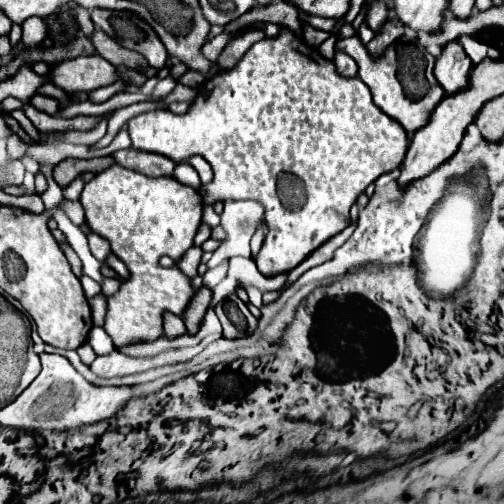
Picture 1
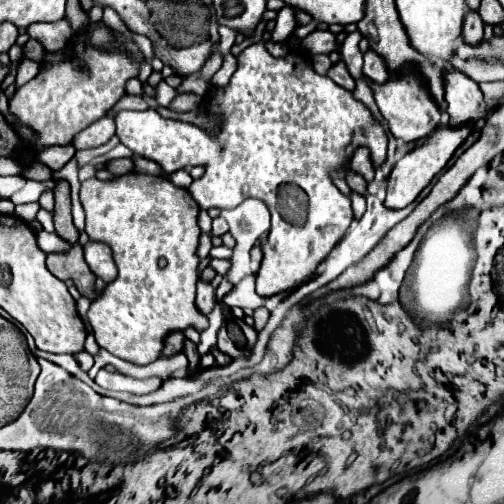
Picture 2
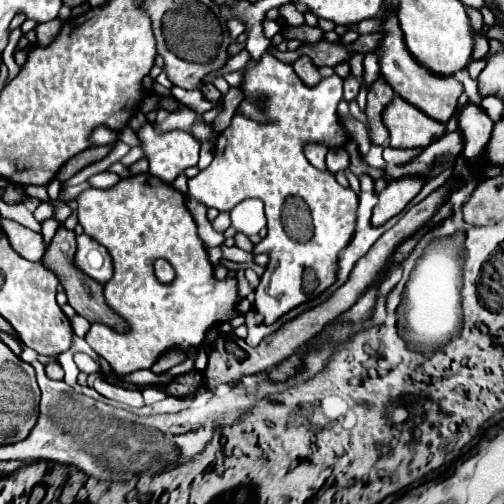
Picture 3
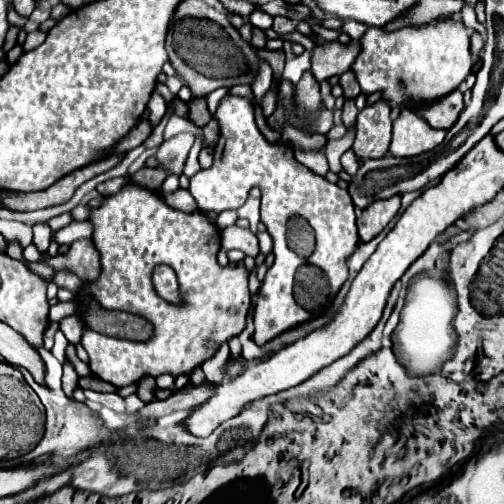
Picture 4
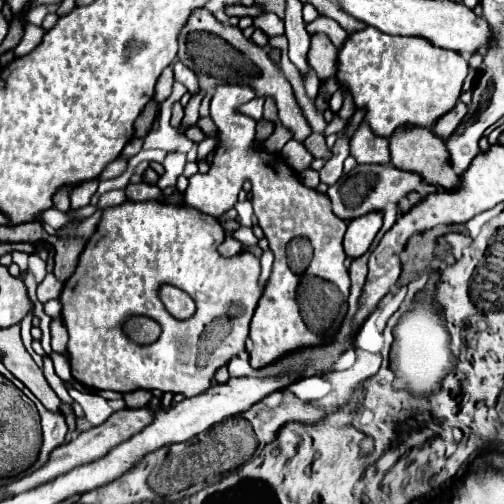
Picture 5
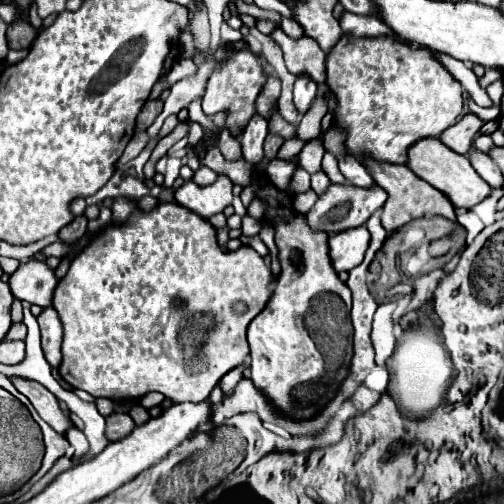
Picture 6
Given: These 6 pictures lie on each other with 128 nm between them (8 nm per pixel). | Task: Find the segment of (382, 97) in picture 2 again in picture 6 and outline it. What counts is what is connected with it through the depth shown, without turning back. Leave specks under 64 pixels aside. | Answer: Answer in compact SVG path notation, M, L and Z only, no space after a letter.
M422 140L420 144L412 146L412 152L408 152L408 168L412 168L434 188L442 190L452 200L452 204L462 210L472 210L476 204L480 204L492 194L492 186L474 170L470 160L462 154L452 152L440 140Z

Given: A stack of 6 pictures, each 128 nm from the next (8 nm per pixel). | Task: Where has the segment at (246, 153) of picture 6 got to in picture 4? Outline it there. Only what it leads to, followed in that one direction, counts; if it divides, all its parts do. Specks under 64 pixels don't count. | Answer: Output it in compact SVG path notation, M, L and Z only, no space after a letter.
M264 62L264 68L260 70L260 76L256 76L256 84L252 84L252 92L254 92L254 98L256 98L256 104L258 104L258 106L260 106L262 98L264 98L264 94L266 94L266 92L270 90L270 86L272 86L272 76L274 76L274 72L272 72L270 64Z

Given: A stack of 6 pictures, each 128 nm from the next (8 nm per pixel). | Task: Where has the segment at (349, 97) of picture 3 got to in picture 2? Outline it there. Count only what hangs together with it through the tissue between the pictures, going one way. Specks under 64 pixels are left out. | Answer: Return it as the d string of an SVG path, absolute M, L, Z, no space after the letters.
M338 62L338 64L334 64L330 70L328 70L328 76L336 82L336 84L340 84L342 88L346 88L346 90L354 90L354 86L356 86L356 80L350 76L350 72L346 70L346 66L344 66L344 62Z

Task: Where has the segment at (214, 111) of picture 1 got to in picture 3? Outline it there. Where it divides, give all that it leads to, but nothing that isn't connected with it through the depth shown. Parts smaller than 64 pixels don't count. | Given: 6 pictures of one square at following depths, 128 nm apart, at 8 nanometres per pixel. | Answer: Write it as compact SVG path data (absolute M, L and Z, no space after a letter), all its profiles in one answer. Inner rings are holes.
M266 54L258 64L248 62L242 90L254 102L256 98L266 98L264 114L272 118L272 124L254 122L228 126L222 132L222 138L226 140L224 148L216 148L212 164L188 180L188 194L206 208L216 208L220 212L230 212L246 198L260 198L264 202L268 236L262 244L270 254L270 262L256 288L254 310L264 316L262 324L274 324L280 316L309 300L311 295L302 292L304 268L314 268L318 274L320 284L315 289L315 296L336 282L338 254L354 234L358 210L356 192L342 188L332 174L316 170L302 152L308 142L324 142L326 146L344 146L348 142L344 128L336 118L336 106L342 100L342 78L334 74L324 78L318 86L308 88L290 64ZM296 102L300 108L290 106ZM168 132L158 138L156 144L146 148L150 160L150 174L162 182L172 182L188 166L198 164L200 144L192 134L186 132ZM288 196L300 196L312 212L314 238L306 244L290 240L282 228L280 208Z

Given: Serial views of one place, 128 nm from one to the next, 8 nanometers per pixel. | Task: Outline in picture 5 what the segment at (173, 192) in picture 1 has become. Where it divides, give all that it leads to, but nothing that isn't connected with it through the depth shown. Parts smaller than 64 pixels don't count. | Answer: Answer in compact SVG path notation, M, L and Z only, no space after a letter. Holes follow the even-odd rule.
M124 202L106 208L96 232L88 238L84 252L80 254L74 274L64 282L60 292L62 322L70 334L66 350L70 354L70 372L74 380L92 390L114 390L120 394L132 390L162 390L184 394L186 398L204 394L212 386L216 370L226 366L246 348L248 326L262 296L258 284L262 270L260 260L248 251L230 258L220 256L216 248L222 244L222 238L224 228L214 216L186 204ZM164 284L176 286L194 298L194 316L188 320L176 320L164 308L158 296L158 290ZM130 316L148 316L156 320L162 326L160 338L152 344L132 342L122 330L122 324Z

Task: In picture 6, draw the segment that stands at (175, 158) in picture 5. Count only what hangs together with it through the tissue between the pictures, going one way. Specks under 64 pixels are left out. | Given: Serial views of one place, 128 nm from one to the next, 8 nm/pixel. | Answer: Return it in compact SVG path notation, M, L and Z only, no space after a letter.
M168 158L168 168L166 168L166 176L164 176L164 186L166 188L170 188L174 184L174 180L178 178L180 166L182 166L182 162L178 158Z

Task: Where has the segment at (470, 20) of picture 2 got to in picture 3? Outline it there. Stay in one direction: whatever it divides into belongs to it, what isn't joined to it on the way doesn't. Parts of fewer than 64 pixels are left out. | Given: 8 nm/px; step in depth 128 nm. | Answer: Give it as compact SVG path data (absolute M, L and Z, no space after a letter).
M474 34L474 40L476 40L476 48L474 48L472 58L474 58L474 60L482 60L482 58L486 58L486 54L488 54L488 50L490 50L488 40L486 40L484 36L478 36L478 34Z

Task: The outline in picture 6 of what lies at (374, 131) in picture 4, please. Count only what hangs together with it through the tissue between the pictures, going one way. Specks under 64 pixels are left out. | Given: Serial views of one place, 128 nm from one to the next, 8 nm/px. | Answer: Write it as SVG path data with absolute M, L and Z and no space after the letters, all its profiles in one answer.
M368 162L368 172L372 174L372 178L378 182L380 188L386 190L388 200L382 206L382 214L380 214L380 222L386 228L388 234L392 234L396 228L404 226L406 222L420 218L420 216L444 216L452 222L456 220L456 212L452 208L452 202L448 200L448 196L444 196L440 190L436 190L434 186L428 186L426 180L422 180L420 176L416 176L408 166L390 166L390 164L376 164L376 162Z

